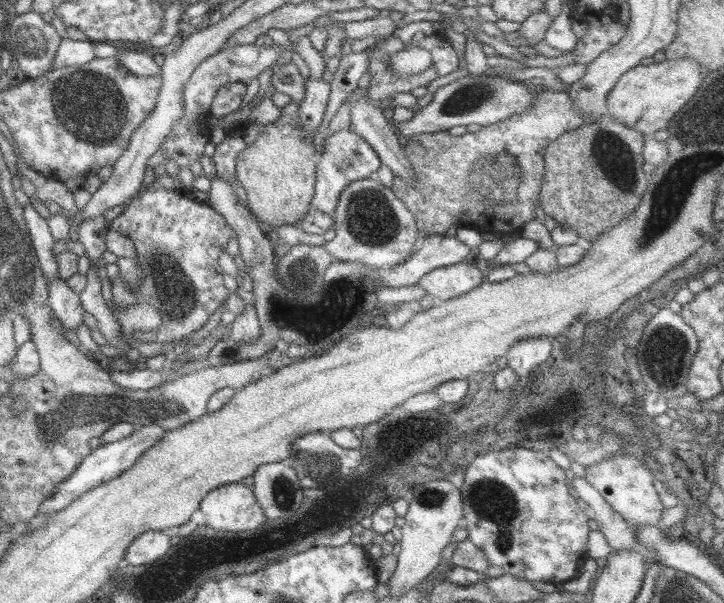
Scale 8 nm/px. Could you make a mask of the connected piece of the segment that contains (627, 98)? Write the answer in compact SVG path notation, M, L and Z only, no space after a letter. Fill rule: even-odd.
M675 58L657 61L647 65L637 65L627 69L609 89L606 96L606 114L645 135L653 135L667 127L669 119L697 92L703 78L697 61L691 58Z

